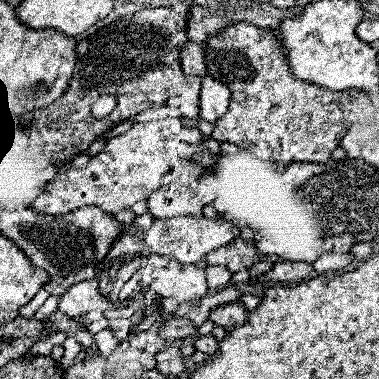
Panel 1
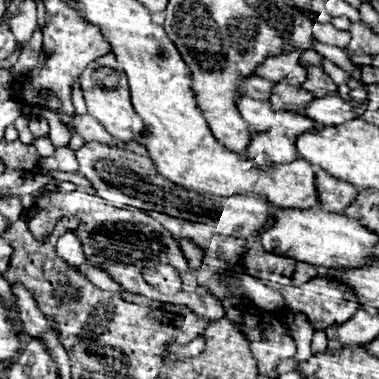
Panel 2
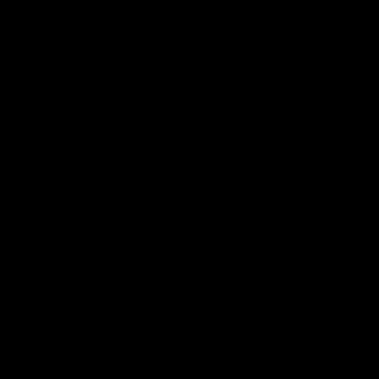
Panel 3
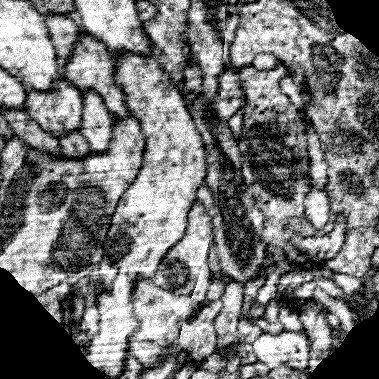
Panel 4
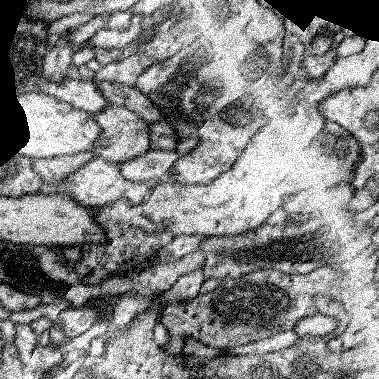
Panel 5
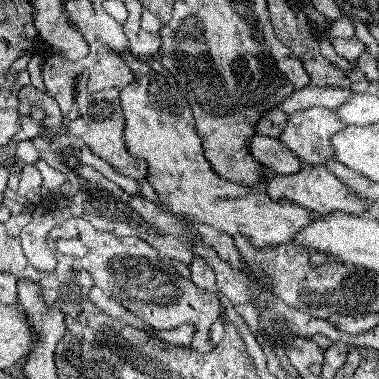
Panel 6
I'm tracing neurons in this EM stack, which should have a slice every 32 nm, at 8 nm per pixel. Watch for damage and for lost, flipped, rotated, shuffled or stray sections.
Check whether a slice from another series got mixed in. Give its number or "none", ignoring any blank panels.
1

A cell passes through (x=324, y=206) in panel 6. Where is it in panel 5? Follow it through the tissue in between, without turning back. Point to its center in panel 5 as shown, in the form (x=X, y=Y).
(x=100, y=184)

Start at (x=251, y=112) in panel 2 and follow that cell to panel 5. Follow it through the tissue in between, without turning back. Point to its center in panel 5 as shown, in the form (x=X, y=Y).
(x=149, y=169)

